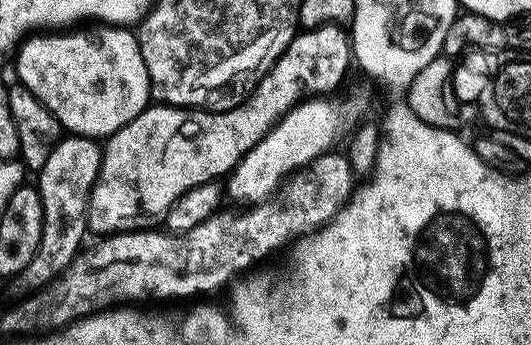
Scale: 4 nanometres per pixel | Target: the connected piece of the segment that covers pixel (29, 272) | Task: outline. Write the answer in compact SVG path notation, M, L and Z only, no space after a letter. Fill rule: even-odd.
M66 136L52 148L52 156L48 156L44 168L37 171L36 189L42 197L44 228L38 254L32 256L32 264L21 272L20 281L24 285L48 287L79 257L83 249L82 237L88 234L90 193L101 172L103 153L103 147L93 138Z

